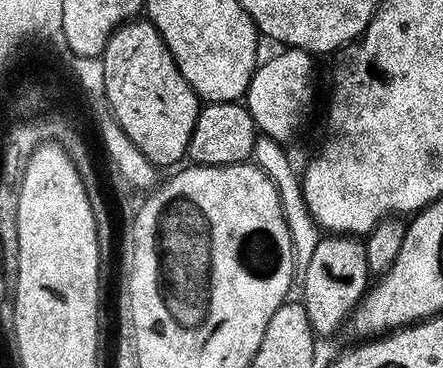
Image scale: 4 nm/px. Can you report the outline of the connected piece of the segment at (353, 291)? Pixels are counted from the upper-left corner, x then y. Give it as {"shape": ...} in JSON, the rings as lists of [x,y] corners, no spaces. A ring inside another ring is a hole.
{"shape":[[[352,235],[321,236],[310,263],[302,270],[304,297],[302,304],[313,334],[328,337],[340,324],[351,318],[352,310],[360,303],[370,285],[368,250],[363,240]]]}

